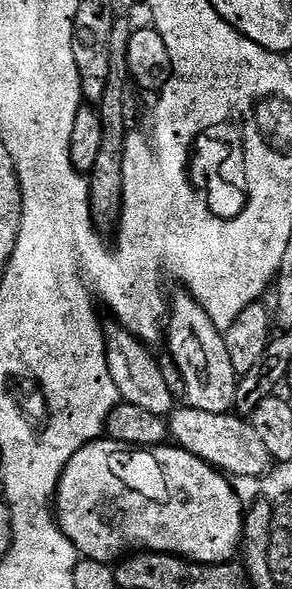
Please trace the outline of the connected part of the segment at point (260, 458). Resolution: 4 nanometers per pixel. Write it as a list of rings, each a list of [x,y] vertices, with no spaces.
[[[178,407],[170,414],[168,424],[170,437],[177,448],[196,455],[201,461],[207,461],[209,465],[213,465],[215,469],[231,478],[261,479],[267,476],[272,468],[272,459],[268,455],[268,450],[264,448],[264,442],[256,436],[256,431],[250,426],[249,420],[233,412],[213,413]]]

